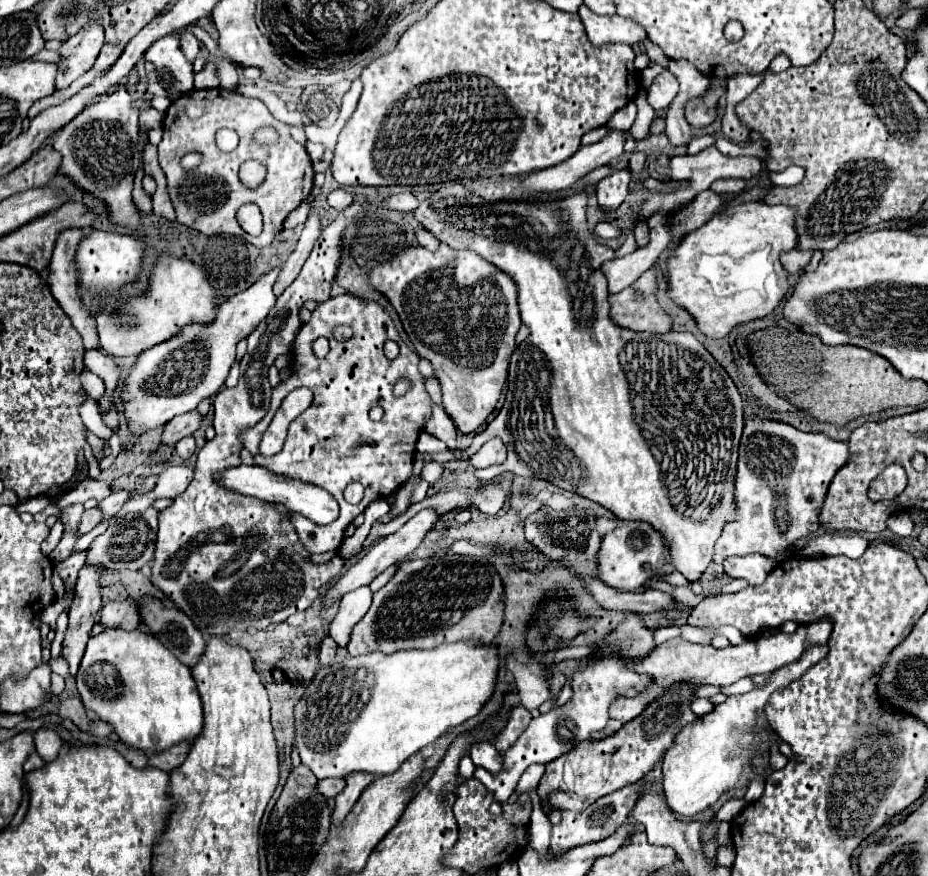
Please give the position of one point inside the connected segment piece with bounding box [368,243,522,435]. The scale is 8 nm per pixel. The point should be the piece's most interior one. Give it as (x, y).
(460, 312)

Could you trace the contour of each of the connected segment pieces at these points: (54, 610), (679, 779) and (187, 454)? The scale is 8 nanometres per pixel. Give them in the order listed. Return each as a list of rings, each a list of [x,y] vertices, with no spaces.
[[[60,597],[56,603],[52,603],[48,609],[42,609],[42,615],[40,615],[40,621],[44,621],[44,623],[48,623],[48,625],[54,625],[56,623],[56,619],[58,619],[58,615],[66,609],[66,607],[70,607],[70,603],[72,603],[72,599],[66,599],[66,597]]]
[[[814,646],[804,649],[802,657],[790,665],[776,669],[762,687],[750,693],[728,697],[724,703],[716,705],[712,713],[698,717],[698,721],[686,725],[676,737],[674,745],[662,757],[664,773],[664,795],[670,811],[680,819],[690,819],[696,813],[710,807],[724,791],[734,789],[740,781],[740,769],[750,763],[756,755],[756,735],[752,733],[756,725],[756,713],[762,713],[772,691],[790,685],[794,679],[802,677],[808,667],[822,661],[828,653],[828,646]]]
[[[184,437],[178,445],[176,445],[176,453],[182,457],[182,459],[190,459],[196,451],[196,445],[194,445],[194,437]]]

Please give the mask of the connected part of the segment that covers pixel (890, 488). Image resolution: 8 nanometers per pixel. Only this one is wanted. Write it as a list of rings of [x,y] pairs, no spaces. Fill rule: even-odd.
[[[888,465],[868,489],[870,501],[886,501],[898,497],[906,487],[906,471],[900,465]]]

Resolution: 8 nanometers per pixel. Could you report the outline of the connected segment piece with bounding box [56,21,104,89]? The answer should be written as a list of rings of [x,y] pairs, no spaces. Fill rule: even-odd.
[[[96,21],[86,25],[78,35],[70,37],[58,49],[60,61],[58,75],[56,75],[56,89],[66,89],[72,81],[82,77],[86,71],[92,69],[96,57],[104,43],[104,29]]]

